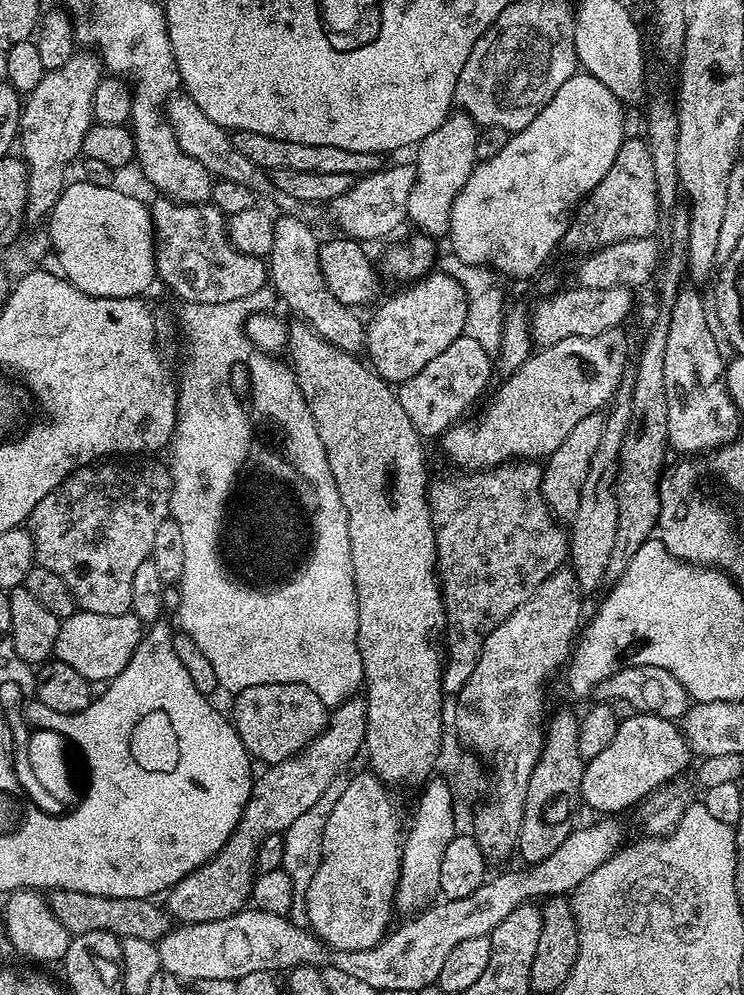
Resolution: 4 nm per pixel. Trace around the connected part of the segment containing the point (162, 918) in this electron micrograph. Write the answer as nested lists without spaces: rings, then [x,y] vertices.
[[[64,888],[51,889],[50,907],[53,916],[73,936],[86,934],[88,931],[106,931],[123,938],[142,938],[158,942],[170,930],[170,917],[163,907],[156,905],[155,899],[149,898],[106,898],[98,894],[67,892]]]

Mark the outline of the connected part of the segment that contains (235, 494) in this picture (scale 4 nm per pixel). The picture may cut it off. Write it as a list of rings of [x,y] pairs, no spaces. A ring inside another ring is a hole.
[[[258,291],[253,295],[248,295],[244,299],[234,299],[233,302],[228,303],[198,303],[198,304],[189,304],[187,303],[184,306],[184,310],[180,316],[182,322],[182,328],[187,335],[188,342],[188,360],[182,368],[182,372],[177,381],[177,412],[176,412],[176,426],[175,430],[172,433],[172,439],[169,441],[168,454],[170,454],[171,459],[168,460],[169,472],[171,474],[172,480],[172,507],[170,509],[170,516],[177,520],[179,526],[182,528],[183,535],[183,553],[185,554],[185,566],[182,570],[182,574],[178,581],[178,591],[180,593],[180,607],[178,609],[178,615],[180,615],[180,624],[179,627],[186,634],[190,634],[190,638],[194,638],[194,642],[198,642],[198,647],[204,651],[206,654],[207,660],[210,662],[210,666],[214,666],[214,674],[216,675],[217,685],[221,689],[225,688],[229,694],[235,694],[246,690],[250,686],[262,686],[263,684],[301,684],[306,686],[310,690],[314,690],[318,694],[318,698],[322,698],[322,702],[328,709],[334,709],[339,706],[342,702],[353,699],[361,691],[362,685],[364,683],[364,671],[362,670],[362,658],[360,657],[360,651],[358,650],[358,606],[356,605],[356,587],[354,586],[354,578],[352,577],[352,563],[350,562],[350,534],[348,533],[348,519],[346,518],[346,510],[342,506],[342,498],[338,494],[338,486],[334,482],[334,478],[330,474],[330,462],[326,458],[326,450],[322,446],[322,438],[318,438],[318,426],[314,426],[314,418],[308,412],[308,407],[306,402],[302,398],[302,390],[298,386],[296,381],[295,374],[292,373],[291,367],[287,363],[281,362],[279,364],[279,359],[276,359],[273,355],[270,355],[267,352],[261,351],[248,337],[247,333],[247,320],[249,317],[257,314],[265,307],[265,291]],[[232,360],[248,360],[248,370],[249,372],[254,372],[253,367],[258,367],[258,376],[262,378],[262,408],[266,412],[274,412],[276,418],[280,418],[280,422],[286,426],[288,430],[288,448],[286,450],[287,454],[290,455],[289,464],[280,465],[280,468],[276,468],[276,472],[280,472],[280,476],[276,476],[276,480],[236,480],[236,477],[241,474],[242,466],[240,463],[244,459],[251,457],[253,461],[260,457],[260,452],[252,451],[250,444],[248,443],[248,432],[250,431],[246,422],[248,422],[248,414],[244,414],[240,407],[237,407],[236,401],[232,400],[232,396],[228,396],[228,384],[224,384],[224,380],[228,380],[228,376],[224,376],[224,372],[228,372],[228,364],[232,364]]]

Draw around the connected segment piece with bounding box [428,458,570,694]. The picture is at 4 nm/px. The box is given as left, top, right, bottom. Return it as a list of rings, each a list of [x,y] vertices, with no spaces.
[[[520,458],[515,462],[506,464],[497,464],[495,468],[486,468],[483,470],[472,470],[467,474],[456,474],[460,476],[448,476],[445,480],[431,481],[428,490],[428,509],[432,515],[432,529],[434,530],[434,538],[436,539],[436,567],[438,569],[438,579],[444,597],[444,619],[446,621],[446,629],[448,628],[448,656],[452,661],[447,661],[446,671],[443,673],[444,686],[449,693],[457,694],[463,688],[463,684],[467,682],[474,668],[478,664],[479,658],[482,656],[483,642],[496,626],[508,618],[512,612],[524,602],[528,601],[531,596],[536,593],[538,586],[542,586],[542,582],[546,582],[546,578],[565,565],[569,559],[568,541],[569,533],[559,528],[557,517],[551,508],[542,502],[540,494],[540,478],[542,468],[539,463],[533,462],[528,458]]]

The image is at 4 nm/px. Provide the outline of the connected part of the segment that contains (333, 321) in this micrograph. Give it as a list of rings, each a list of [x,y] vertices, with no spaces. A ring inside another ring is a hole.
[[[284,216],[280,221],[277,219],[273,223],[273,246],[266,255],[266,267],[271,287],[276,287],[277,294],[296,311],[299,319],[303,320],[305,324],[310,325],[326,342],[330,342],[346,352],[359,353],[366,344],[365,321],[363,319],[360,321],[352,313],[355,311],[349,305],[338,302],[338,298],[334,298],[334,294],[330,294],[326,282],[322,278],[322,268],[318,262],[320,246],[321,241],[319,239],[316,240],[315,234],[308,229],[306,221],[299,220],[296,216]]]

